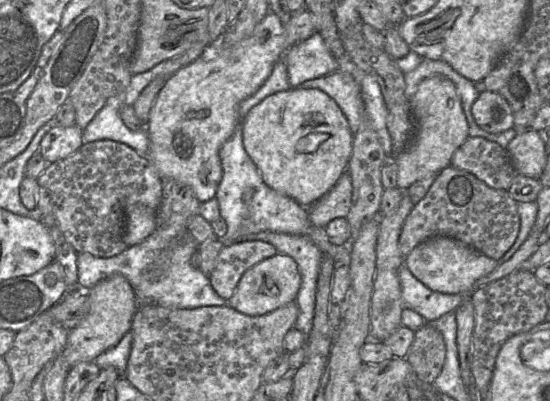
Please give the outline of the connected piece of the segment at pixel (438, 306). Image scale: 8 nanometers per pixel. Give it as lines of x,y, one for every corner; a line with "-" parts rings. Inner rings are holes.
403,263
398,271
402,301
405,308
420,314
426,322
455,311
469,295
433,291
420,282

